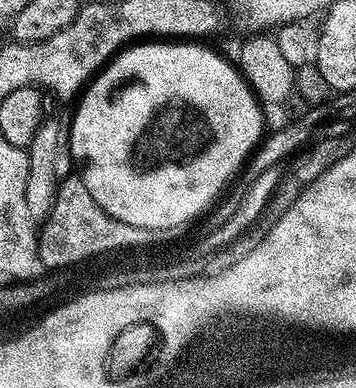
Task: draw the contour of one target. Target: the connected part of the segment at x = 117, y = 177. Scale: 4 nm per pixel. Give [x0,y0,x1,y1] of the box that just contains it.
[72,43,265,231]

